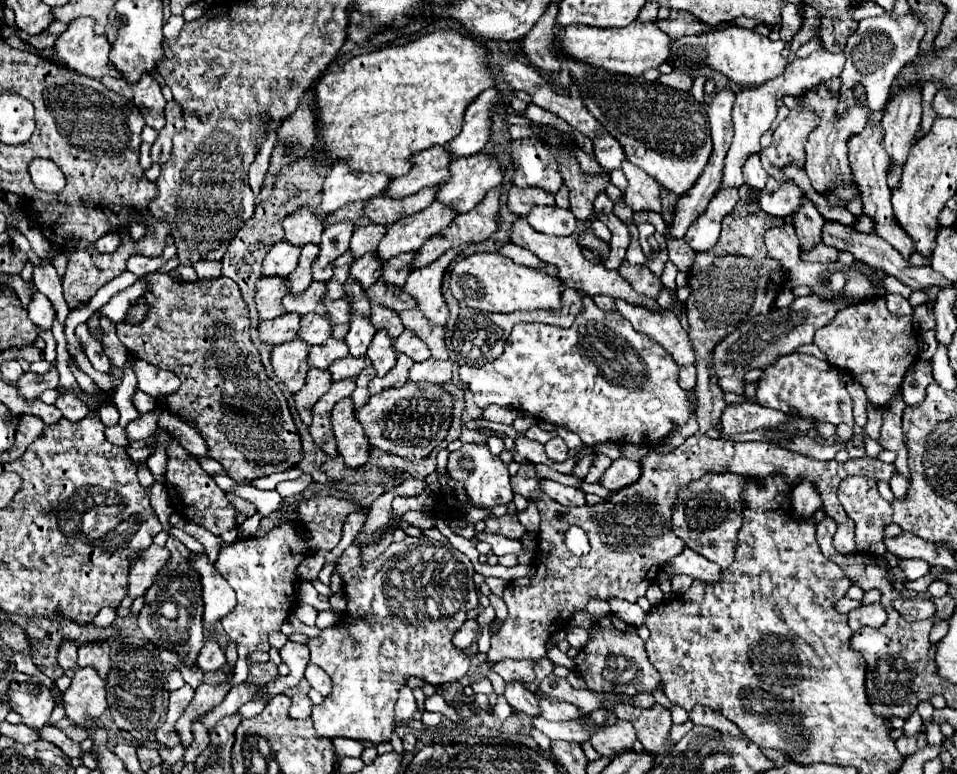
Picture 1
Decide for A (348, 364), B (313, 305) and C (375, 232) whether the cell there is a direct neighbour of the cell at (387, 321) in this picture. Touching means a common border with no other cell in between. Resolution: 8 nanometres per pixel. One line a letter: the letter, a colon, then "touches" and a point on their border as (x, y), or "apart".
A: apart
B: apart
C: apart

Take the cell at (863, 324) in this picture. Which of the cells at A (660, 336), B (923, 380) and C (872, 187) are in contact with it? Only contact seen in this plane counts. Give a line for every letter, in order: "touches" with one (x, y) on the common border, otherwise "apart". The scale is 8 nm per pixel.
A: apart
B: touches (904, 376)
C: apart

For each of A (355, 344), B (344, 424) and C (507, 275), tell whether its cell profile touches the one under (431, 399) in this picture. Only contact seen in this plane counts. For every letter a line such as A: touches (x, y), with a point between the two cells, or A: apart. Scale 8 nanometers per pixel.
A: apart
B: touches (363, 429)
C: apart

